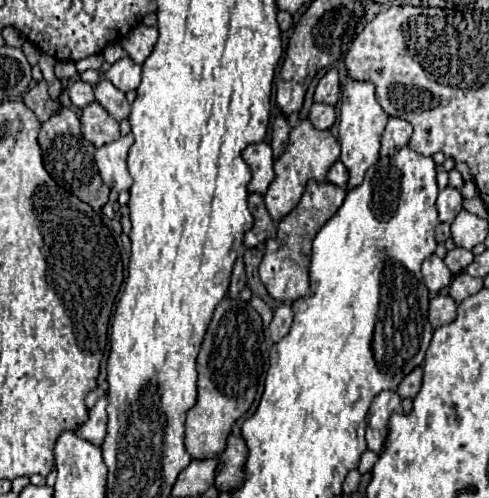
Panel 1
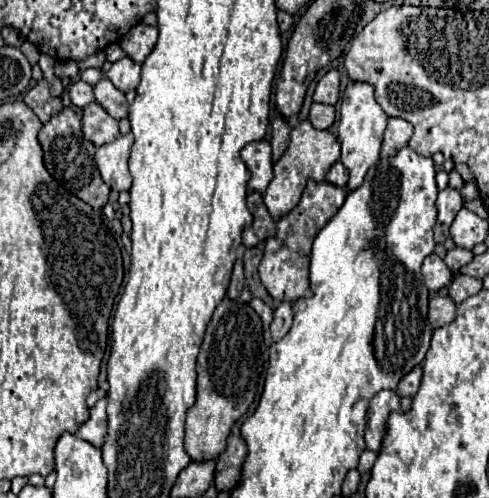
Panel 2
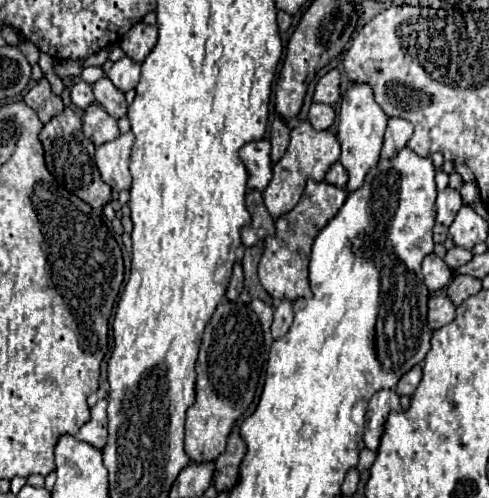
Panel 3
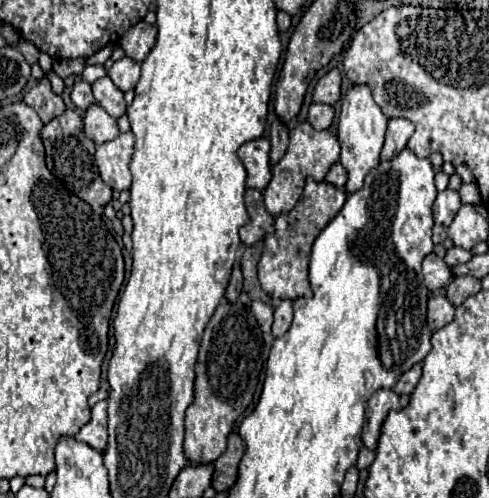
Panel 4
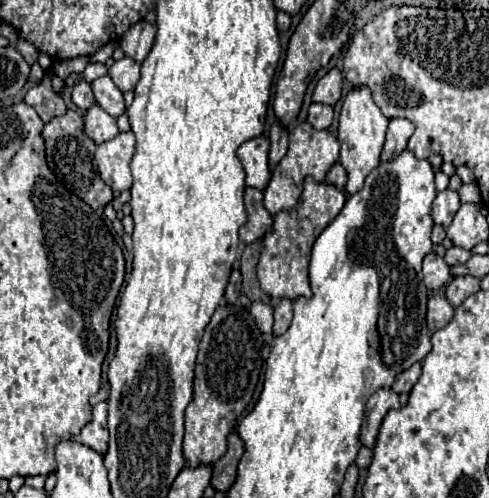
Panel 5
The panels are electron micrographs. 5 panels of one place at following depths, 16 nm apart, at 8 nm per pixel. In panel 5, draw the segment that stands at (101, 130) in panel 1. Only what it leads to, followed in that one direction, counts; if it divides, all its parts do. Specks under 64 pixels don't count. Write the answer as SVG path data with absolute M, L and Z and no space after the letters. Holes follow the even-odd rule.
M98 104L92 106L86 114L84 114L84 132L86 136L90 136L96 144L102 144L106 140L112 140L116 134L118 134L118 126L116 126L116 120L104 112Z

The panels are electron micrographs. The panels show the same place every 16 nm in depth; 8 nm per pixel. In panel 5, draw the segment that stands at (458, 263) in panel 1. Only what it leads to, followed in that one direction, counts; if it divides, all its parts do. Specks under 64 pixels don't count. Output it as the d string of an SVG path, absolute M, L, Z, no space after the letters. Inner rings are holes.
M452 246L450 250L446 250L444 260L446 260L446 264L448 264L448 266L454 266L454 264L464 264L470 256L472 256L472 254L470 254L468 250L458 248L458 246Z

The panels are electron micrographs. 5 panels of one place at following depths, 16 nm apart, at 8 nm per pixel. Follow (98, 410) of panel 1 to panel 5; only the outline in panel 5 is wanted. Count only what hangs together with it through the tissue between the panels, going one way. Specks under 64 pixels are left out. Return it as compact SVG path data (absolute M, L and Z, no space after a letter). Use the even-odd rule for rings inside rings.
M100 402L92 408L92 422L82 428L78 436L74 436L78 444L84 444L104 456L108 450L108 426L106 426L106 402Z

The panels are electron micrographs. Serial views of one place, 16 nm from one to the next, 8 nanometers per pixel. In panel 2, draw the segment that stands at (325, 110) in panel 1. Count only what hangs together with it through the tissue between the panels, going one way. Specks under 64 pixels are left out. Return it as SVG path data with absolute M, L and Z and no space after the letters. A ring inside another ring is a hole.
M312 104L308 120L316 130L326 130L326 128L332 126L334 116L336 116L336 112L334 112L332 106L328 106L328 104Z

